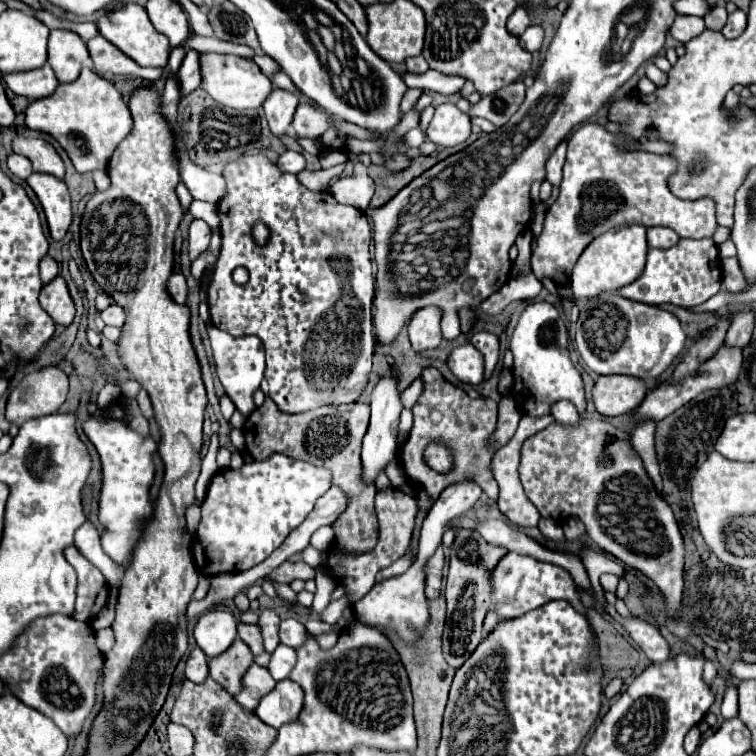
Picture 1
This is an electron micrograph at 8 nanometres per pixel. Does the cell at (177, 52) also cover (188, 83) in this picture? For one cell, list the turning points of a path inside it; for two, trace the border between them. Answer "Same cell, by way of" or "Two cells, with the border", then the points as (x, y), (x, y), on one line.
Two cells, with the border (175, 76), (175, 74), (177, 74), (177, 72), (179, 71), (180, 65), (182, 64), (182, 61), (184, 60), (187, 51)

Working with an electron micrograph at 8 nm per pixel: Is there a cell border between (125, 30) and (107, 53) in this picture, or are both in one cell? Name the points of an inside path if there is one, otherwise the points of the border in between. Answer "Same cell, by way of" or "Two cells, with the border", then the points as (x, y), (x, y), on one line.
Two cells, with the border (99, 34), (110, 41), (112, 45), (118, 47), (120, 51), (123, 51), (138, 65), (166, 69)

